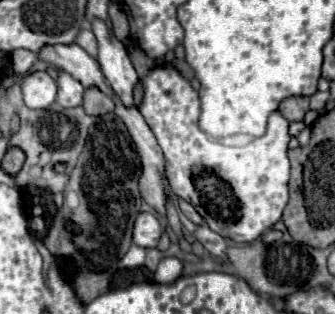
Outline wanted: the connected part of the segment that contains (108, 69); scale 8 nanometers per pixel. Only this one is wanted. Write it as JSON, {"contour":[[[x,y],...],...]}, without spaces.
{"contour":[[[102,20],[92,22],[92,32],[96,34],[98,40],[98,62],[108,84],[126,106],[132,106],[134,104],[132,90],[134,84],[138,82],[138,74],[128,56],[128,50],[120,40],[116,40],[116,36],[112,36],[112,32]]]}

